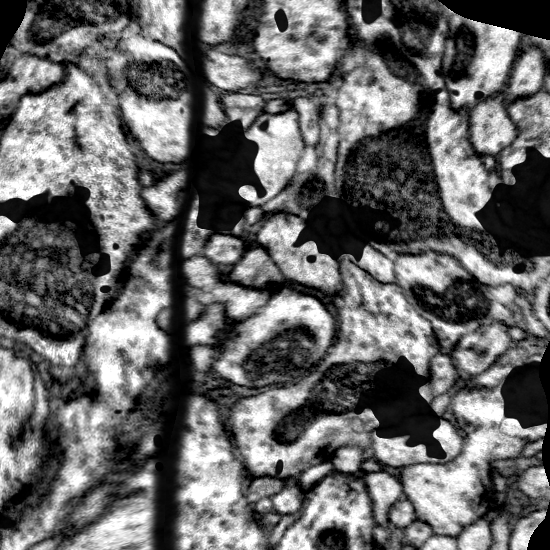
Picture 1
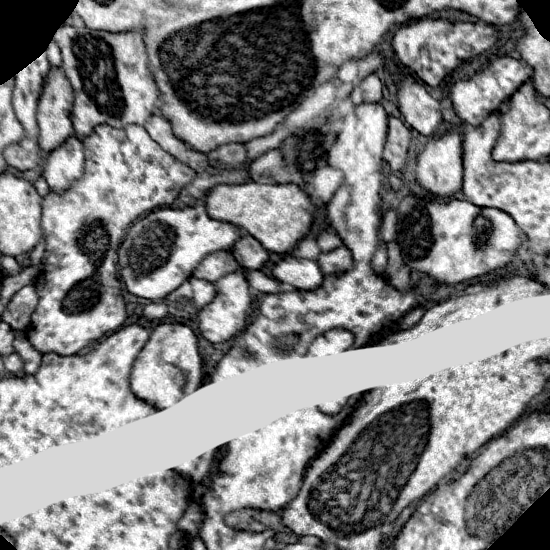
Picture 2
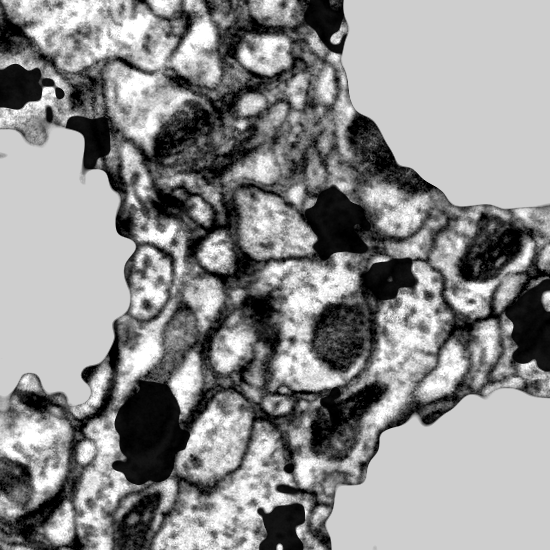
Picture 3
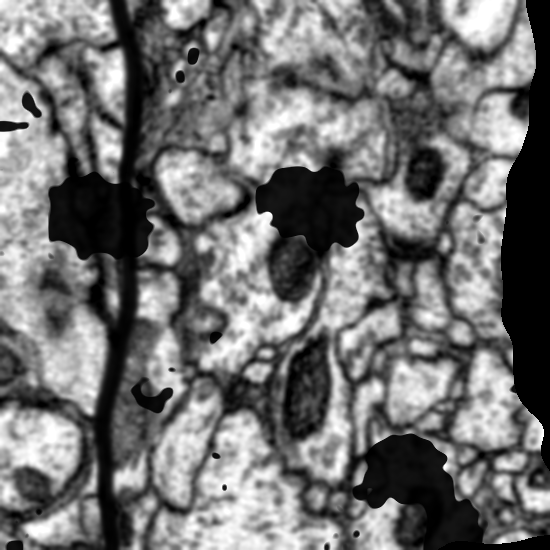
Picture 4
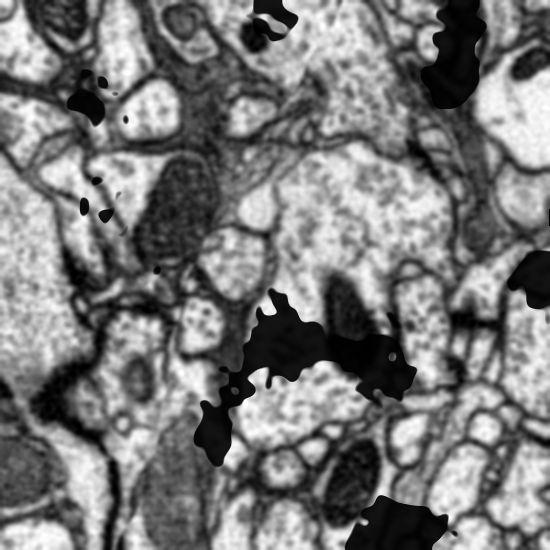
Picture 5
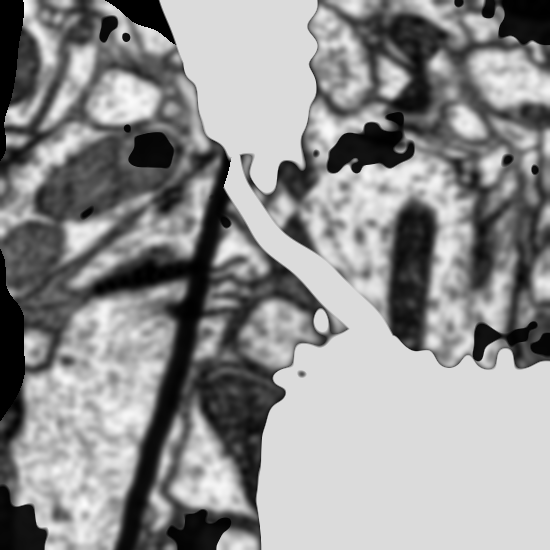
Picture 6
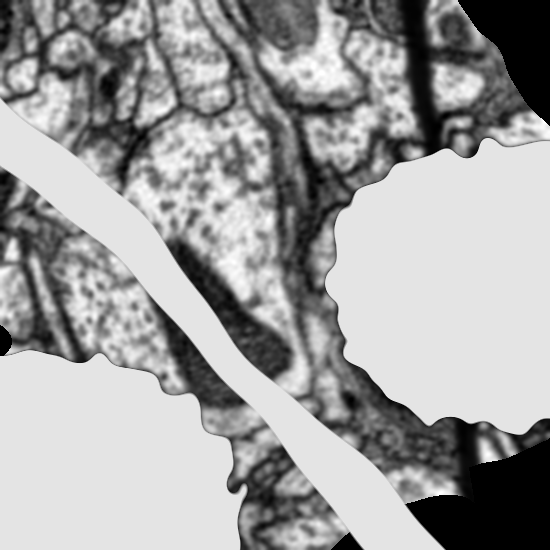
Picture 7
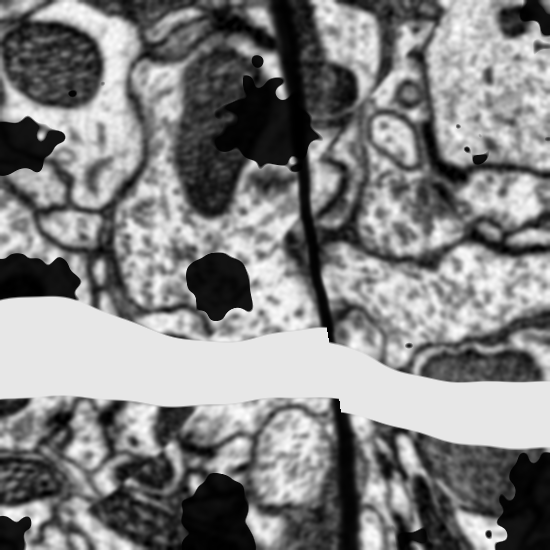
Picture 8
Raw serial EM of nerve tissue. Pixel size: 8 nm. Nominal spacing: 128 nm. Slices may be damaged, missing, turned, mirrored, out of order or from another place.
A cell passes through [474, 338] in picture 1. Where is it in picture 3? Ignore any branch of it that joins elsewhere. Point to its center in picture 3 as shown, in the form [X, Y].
[484, 347]

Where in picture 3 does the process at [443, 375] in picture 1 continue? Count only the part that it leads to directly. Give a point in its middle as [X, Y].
[441, 383]

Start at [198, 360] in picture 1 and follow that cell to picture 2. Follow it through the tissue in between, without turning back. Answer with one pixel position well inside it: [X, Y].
[155, 311]

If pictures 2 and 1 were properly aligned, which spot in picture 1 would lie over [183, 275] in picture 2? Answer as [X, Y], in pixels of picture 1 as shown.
[227, 335]

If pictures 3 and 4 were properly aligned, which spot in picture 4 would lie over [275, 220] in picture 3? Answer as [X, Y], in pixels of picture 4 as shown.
[215, 183]

